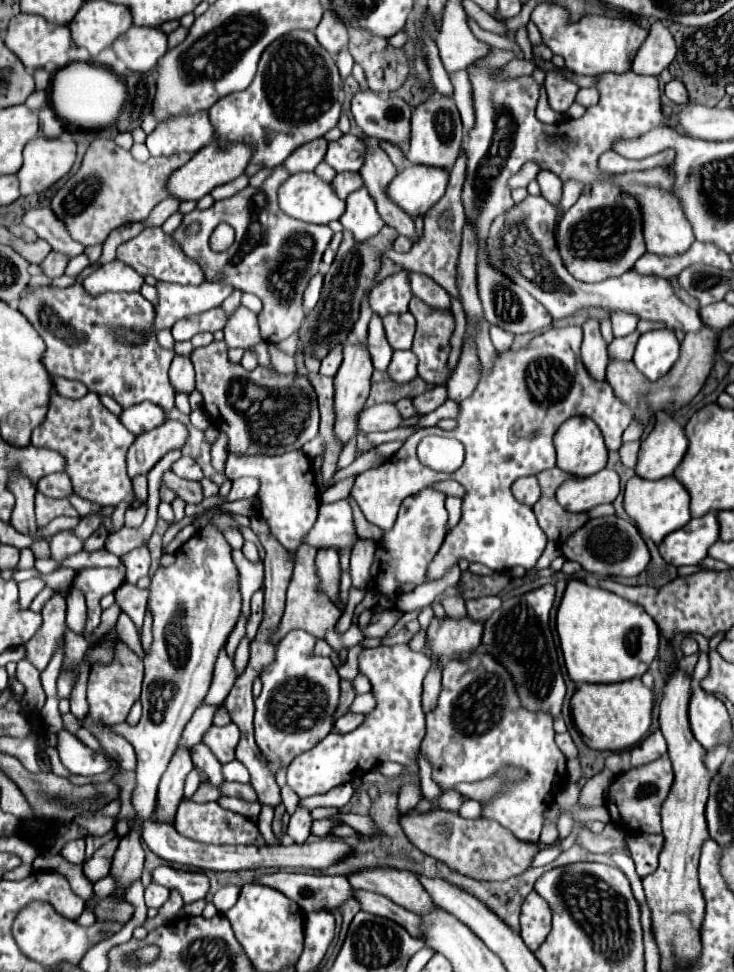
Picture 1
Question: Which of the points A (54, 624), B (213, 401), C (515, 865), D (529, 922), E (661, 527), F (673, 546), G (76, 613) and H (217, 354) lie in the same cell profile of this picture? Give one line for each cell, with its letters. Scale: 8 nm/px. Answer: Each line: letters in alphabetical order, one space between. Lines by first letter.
A
B H
C
D
E
F
G

